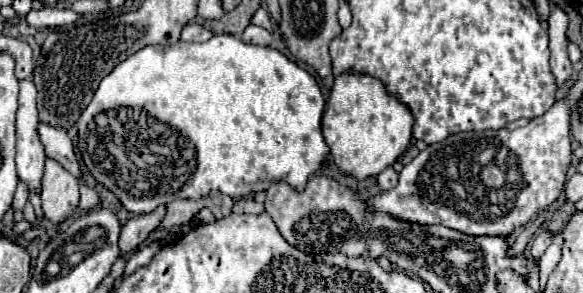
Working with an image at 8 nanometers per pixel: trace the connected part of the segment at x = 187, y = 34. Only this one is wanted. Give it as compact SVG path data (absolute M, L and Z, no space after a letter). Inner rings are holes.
M197 22L187 24L187 26L183 28L183 32L181 32L181 40L183 40L183 42L207 42L211 36L213 36L213 32L207 30L207 28L203 28L203 26L197 24Z

